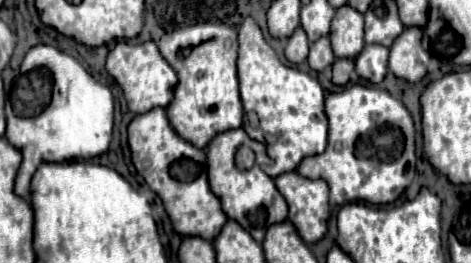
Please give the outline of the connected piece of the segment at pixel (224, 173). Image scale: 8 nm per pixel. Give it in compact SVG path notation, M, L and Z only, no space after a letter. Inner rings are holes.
M240 127L240 129L230 129L226 133L218 133L218 137L214 137L214 141L210 141L210 145L206 147L206 157L208 157L210 189L214 189L214 195L222 201L222 211L228 215L228 219L238 221L242 229L246 229L258 243L262 243L266 229L274 223L286 221L288 217L288 205L284 197L278 193L274 179L268 177L262 169L270 161L266 153L266 145L250 139L248 133ZM240 145L246 145L256 153L256 163L250 171L240 171L234 163L236 149Z

